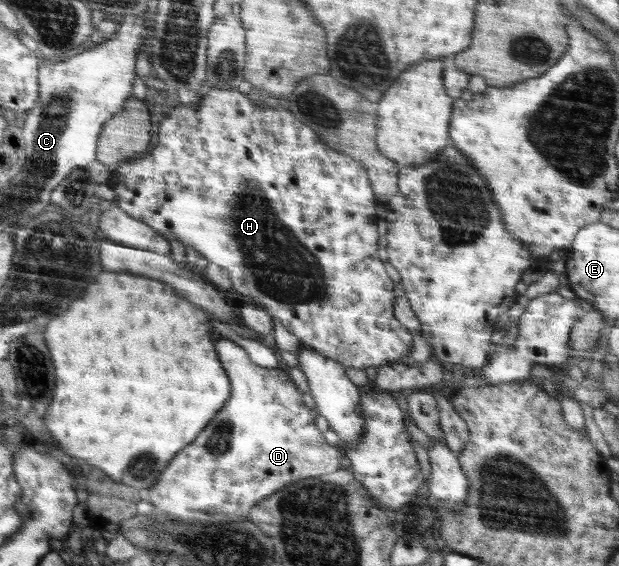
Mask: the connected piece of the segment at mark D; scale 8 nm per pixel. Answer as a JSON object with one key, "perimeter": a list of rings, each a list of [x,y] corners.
{"perimeter":[[[229,339],[215,342],[218,359],[230,380],[230,396],[210,424],[198,438],[176,453],[152,487],[146,489],[144,499],[154,506],[153,514],[168,516],[174,524],[218,524],[218,522],[246,522],[251,508],[260,500],[272,496],[280,488],[336,472],[340,469],[340,445],[329,445],[316,427],[312,410],[302,401],[302,392],[279,368],[254,364],[246,350]]]}

